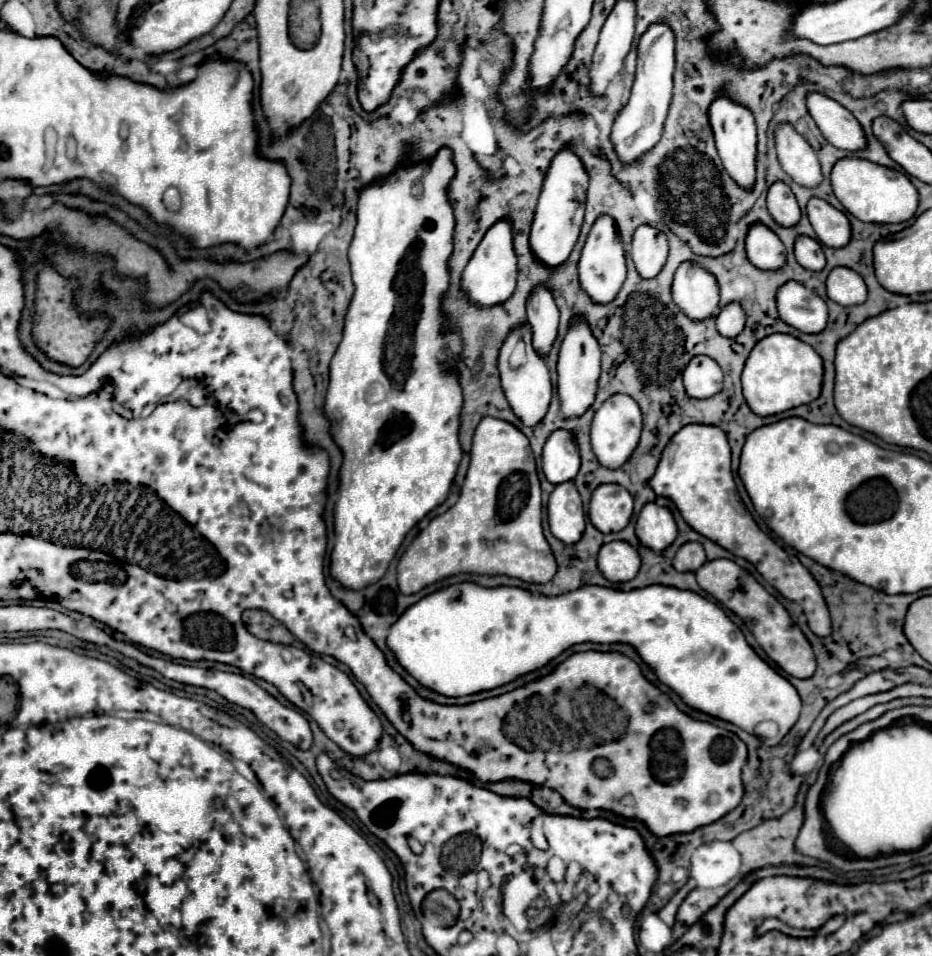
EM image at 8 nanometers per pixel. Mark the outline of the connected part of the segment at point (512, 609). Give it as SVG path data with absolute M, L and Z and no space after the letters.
M463 582L421 598L417 604L405 610L405 614L391 626L387 636L387 646L395 654L397 662L421 686L453 698L509 684L543 668L563 650L581 642L633 646L641 660L655 670L659 682L681 696L689 708L731 722L749 734L753 734L759 722L773 720L779 726L777 744L799 718L801 698L797 690L755 654L741 630L725 616L725 612L715 602L695 592L671 586L655 584L631 592L583 586L561 596L545 598L521 588L483 588L473 582Z

